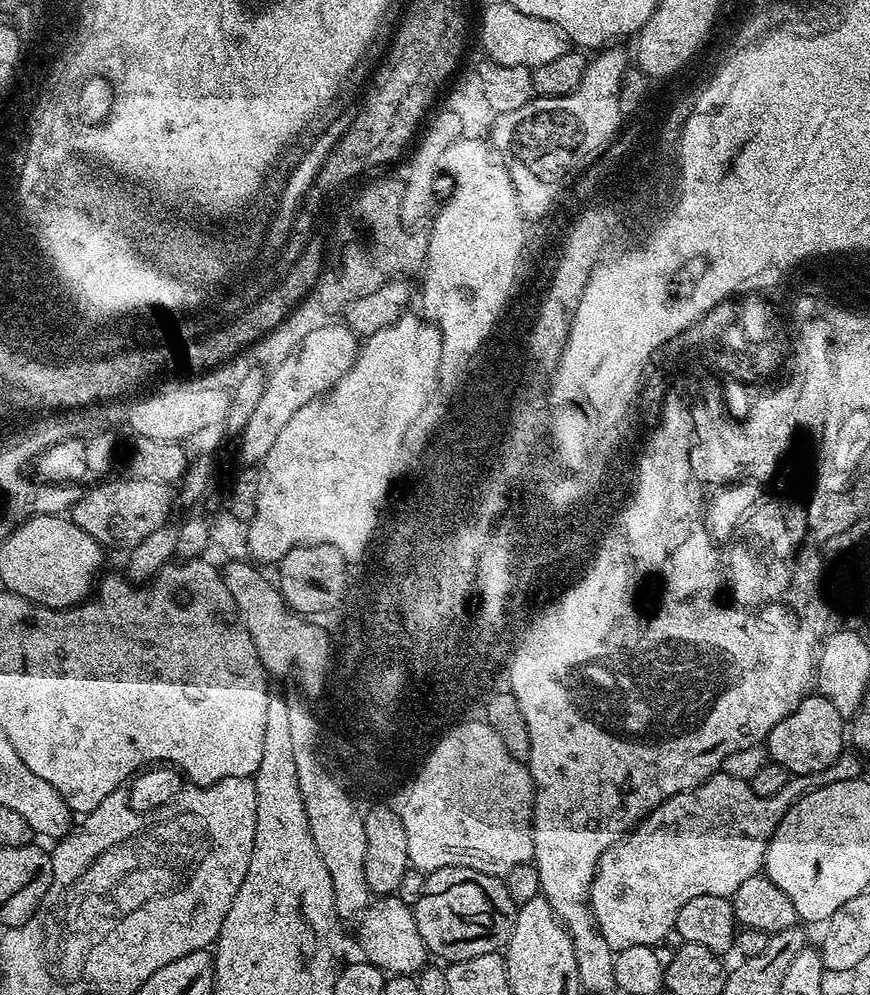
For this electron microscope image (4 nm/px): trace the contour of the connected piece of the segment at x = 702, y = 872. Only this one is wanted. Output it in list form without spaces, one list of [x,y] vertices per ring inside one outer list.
[[[721,770],[698,786],[682,794],[674,794],[659,804],[631,832],[600,855],[590,897],[600,936],[614,950],[656,946],[659,940],[673,935],[678,910],[682,910],[690,898],[702,898],[702,894],[733,896],[746,878],[757,875],[763,869],[766,846],[788,807],[796,801],[796,797],[804,795],[800,788],[804,788],[804,776],[792,776],[778,794],[762,798],[754,794],[749,781],[739,780]]]

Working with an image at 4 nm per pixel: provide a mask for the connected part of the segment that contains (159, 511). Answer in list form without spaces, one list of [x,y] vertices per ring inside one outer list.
[[[110,479],[97,483],[100,485],[90,489],[85,496],[83,493],[70,509],[70,519],[82,530],[86,530],[90,538],[94,538],[102,546],[107,545],[107,540],[133,546],[142,542],[148,534],[169,523],[168,515],[172,512],[173,492],[169,485],[157,480]]]

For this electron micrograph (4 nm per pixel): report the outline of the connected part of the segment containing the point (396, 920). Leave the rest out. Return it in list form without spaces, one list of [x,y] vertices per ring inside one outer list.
[[[393,894],[376,898],[369,903],[359,917],[360,948],[364,951],[363,959],[378,966],[385,974],[416,974],[425,967],[430,953],[424,947],[422,934],[418,934],[416,913],[400,901],[399,895]]]

